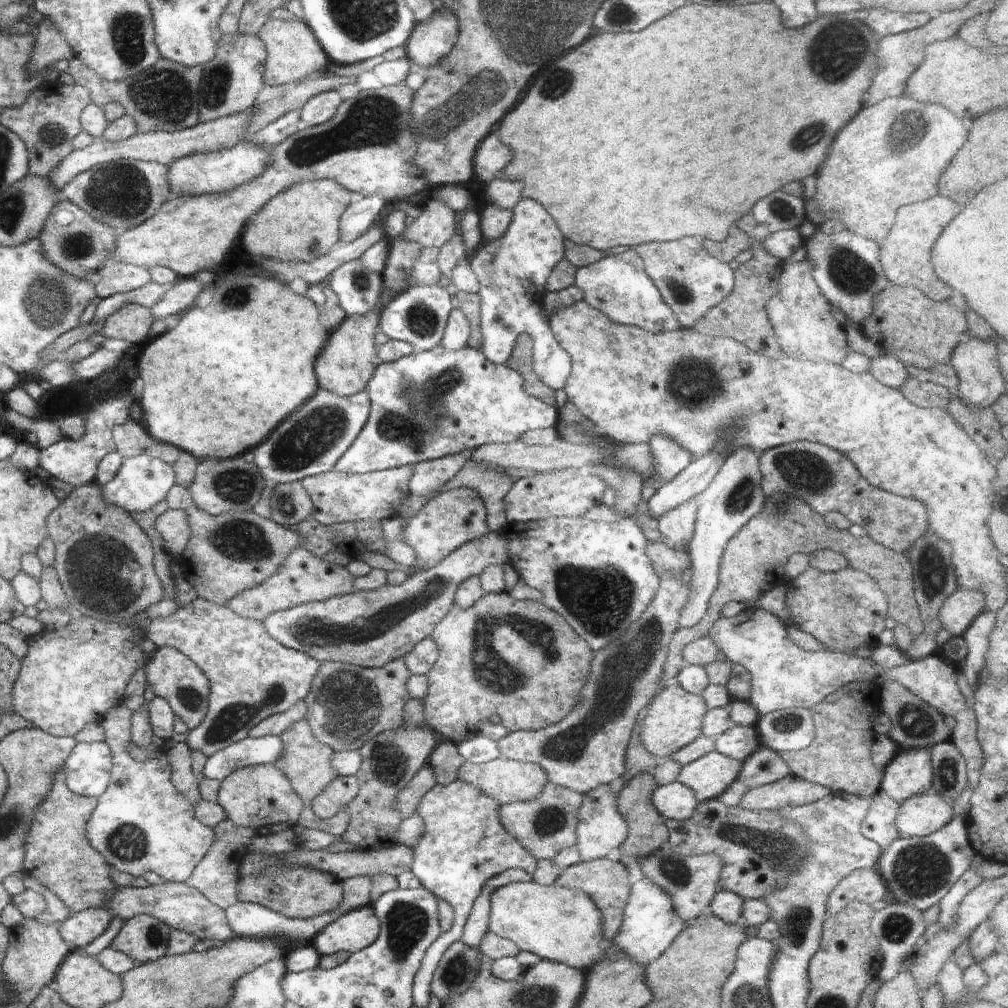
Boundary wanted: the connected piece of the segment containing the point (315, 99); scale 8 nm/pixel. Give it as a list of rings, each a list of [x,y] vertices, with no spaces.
[[[326,91],[313,96],[301,109],[301,120],[305,126],[313,127],[328,122],[343,100],[337,91]]]

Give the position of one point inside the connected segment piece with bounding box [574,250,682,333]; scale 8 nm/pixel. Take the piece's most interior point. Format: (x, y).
(618, 286)

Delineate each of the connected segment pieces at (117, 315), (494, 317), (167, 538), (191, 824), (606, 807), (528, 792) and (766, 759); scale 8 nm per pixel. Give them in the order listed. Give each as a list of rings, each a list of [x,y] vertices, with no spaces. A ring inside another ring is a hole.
[[[130,303],[106,318],[101,334],[109,339],[142,344],[154,320],[151,308]]]
[[[522,198],[514,208],[508,230],[494,240],[484,241],[468,258],[479,282],[483,355],[496,364],[507,364],[515,342],[522,333],[534,338],[534,370],[539,379],[554,390],[566,384],[572,370],[570,355],[553,337],[549,324],[540,317],[547,278],[564,252],[564,238],[552,216],[536,202]],[[540,340],[540,346],[538,346]]]
[[[167,509],[166,512],[158,515],[155,527],[164,539],[165,545],[168,546],[168,550],[177,560],[186,548],[191,535],[187,523],[187,512],[182,509]]]
[[[122,705],[112,708],[109,711],[109,714],[105,716],[104,720],[100,722],[105,730],[105,741],[108,743],[113,756],[113,767],[107,789],[102,793],[102,796],[97,798],[97,805],[94,807],[94,810],[87,820],[86,836],[88,837],[92,848],[98,849],[98,852],[101,852],[105,856],[107,864],[119,872],[128,872],[128,874],[132,874],[132,876],[135,876],[136,878],[138,878],[138,876],[144,876],[146,873],[156,873],[166,881],[185,883],[187,878],[192,874],[194,868],[197,867],[198,862],[200,862],[210,850],[210,847],[214,842],[215,832],[212,828],[202,824],[202,821],[196,818],[193,804],[190,802],[190,799],[186,799],[184,794],[174,786],[174,783],[171,781],[169,762],[167,761],[165,754],[163,754],[159,760],[153,760],[152,762],[139,762],[130,757],[130,754],[126,751],[126,746],[128,746],[128,743],[132,740],[132,715],[132,711]]]
[[[608,783],[599,784],[596,788],[582,795],[582,802],[578,807],[578,822],[575,847],[584,861],[591,861],[602,857],[615,856],[629,836],[629,826],[617,807],[617,795]]]
[[[504,756],[484,764],[464,761],[458,769],[457,776],[458,779],[477,786],[483,793],[486,793],[486,796],[492,797],[501,805],[534,800],[549,783],[547,772],[538,764],[513,761]]]
[[[760,746],[754,754],[742,762],[738,779],[752,788],[776,782],[790,774],[792,774],[791,768],[778,752]]]

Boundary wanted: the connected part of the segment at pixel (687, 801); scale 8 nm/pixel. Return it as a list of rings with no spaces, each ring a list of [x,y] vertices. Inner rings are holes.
[[[678,780],[667,785],[657,786],[652,800],[658,812],[665,819],[677,821],[688,820],[700,804],[695,792]]]

